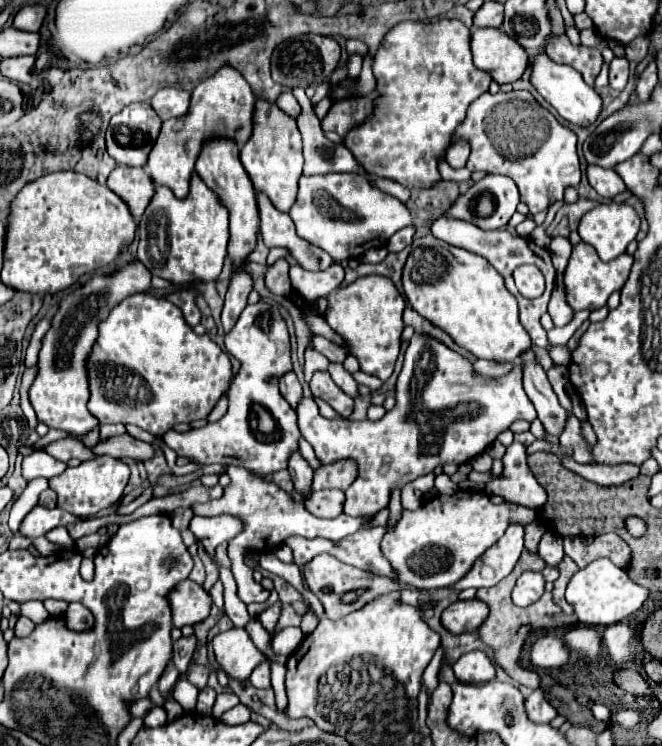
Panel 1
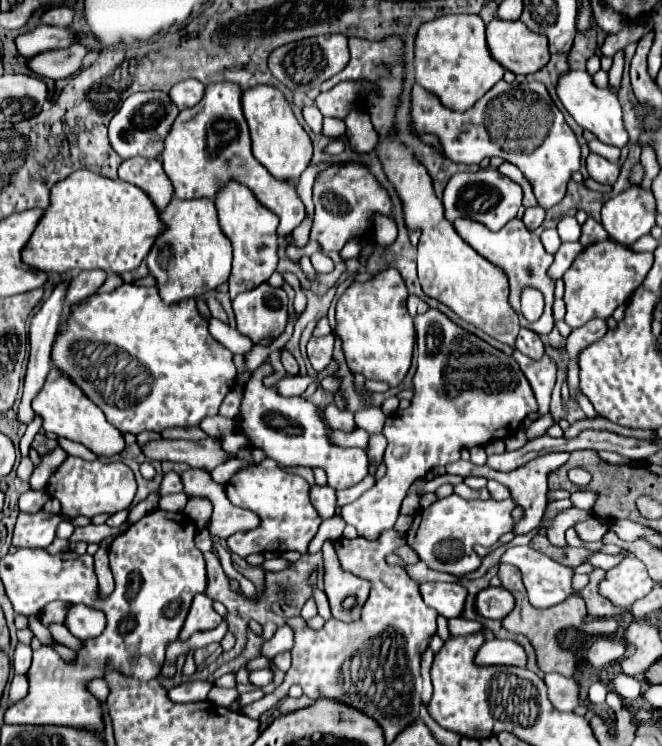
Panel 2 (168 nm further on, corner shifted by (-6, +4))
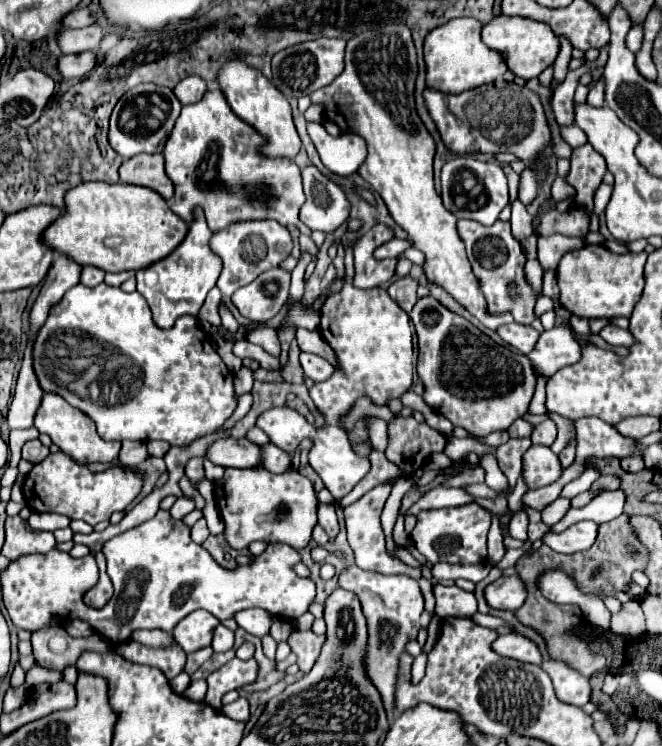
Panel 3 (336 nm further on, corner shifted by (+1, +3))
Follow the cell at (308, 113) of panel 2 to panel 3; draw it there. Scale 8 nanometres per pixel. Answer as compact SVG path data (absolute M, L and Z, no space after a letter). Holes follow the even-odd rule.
M308 121L306 129L330 173L345 177L357 172L364 163L367 147L360 135L344 133L340 137L330 137L323 125L314 121Z

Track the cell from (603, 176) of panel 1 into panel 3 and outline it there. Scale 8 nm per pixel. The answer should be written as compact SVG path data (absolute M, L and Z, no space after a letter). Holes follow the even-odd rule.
M590 143L584 147L576 147L570 159L570 173L566 181L576 189L576 205L592 215L594 209L594 193L602 183L606 173L606 161L600 153L592 149Z

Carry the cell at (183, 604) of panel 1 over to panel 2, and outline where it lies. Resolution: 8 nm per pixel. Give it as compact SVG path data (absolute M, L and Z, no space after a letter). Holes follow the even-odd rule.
M197 594L193 604L191 604L191 610L189 610L189 616L183 624L183 630L179 634L181 640L187 640L191 634L195 632L203 632L203 630L213 630L221 624L221 616L213 610L213 600L205 594Z

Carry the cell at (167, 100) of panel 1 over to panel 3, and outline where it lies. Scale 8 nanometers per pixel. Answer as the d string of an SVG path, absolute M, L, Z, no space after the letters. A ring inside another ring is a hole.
M192 75L192 77L186 77L182 79L176 87L174 87L174 95L178 97L178 101L182 105L192 105L192 103L198 103L202 99L206 91L206 83L204 79Z

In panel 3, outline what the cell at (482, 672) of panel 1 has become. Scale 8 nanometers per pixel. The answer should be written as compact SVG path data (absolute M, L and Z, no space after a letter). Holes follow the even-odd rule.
M516 633L500 635L492 643L492 651L496 651L502 657L510 657L510 659L516 659L516 661L522 661L522 663L540 665L540 661L542 661L538 647L530 639L526 639L522 635L516 635Z

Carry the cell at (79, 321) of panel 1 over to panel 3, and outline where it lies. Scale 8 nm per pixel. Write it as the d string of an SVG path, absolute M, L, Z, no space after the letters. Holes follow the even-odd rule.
M44 393L42 403L40 403L38 411L36 411L34 427L40 433L50 435L50 439L60 447L60 451L64 451L66 455L70 455L78 463L92 463L92 461L108 463L108 461L116 459L118 451L120 451L120 443L100 439L100 435L96 433L96 425L92 423L92 419L88 419L88 415L84 415L80 409L72 407L68 401L64 401L56 393Z

